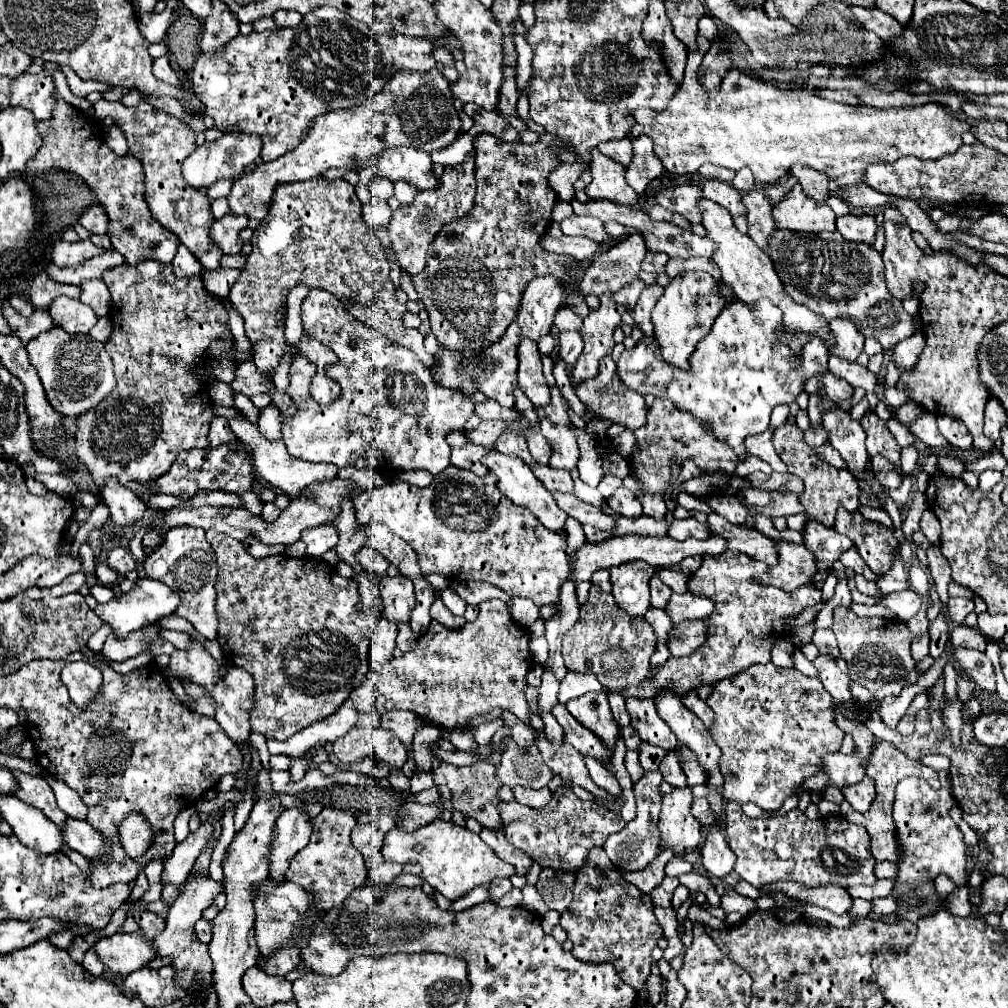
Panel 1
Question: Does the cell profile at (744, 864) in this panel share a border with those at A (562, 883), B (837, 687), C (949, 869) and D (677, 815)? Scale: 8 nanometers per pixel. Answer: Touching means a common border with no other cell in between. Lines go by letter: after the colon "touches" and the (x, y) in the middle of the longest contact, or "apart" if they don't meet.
A: apart
B: apart
C: touches (862, 885)
D: apart

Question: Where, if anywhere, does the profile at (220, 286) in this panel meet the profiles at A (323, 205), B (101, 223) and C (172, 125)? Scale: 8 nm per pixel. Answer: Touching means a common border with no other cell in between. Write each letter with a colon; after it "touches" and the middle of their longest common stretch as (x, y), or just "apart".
A: touches (233, 284)
B: apart
C: touches (211, 270)

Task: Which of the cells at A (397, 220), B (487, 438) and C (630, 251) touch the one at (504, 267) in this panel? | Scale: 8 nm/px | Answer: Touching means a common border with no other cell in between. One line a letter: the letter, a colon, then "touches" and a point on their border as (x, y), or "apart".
A: touches (451, 220)
B: apart
C: touches (581, 274)

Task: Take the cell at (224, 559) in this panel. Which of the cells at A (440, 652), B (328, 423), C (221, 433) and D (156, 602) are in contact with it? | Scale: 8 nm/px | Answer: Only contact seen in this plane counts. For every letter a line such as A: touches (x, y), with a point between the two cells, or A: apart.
A: touches (362, 683)
B: apart
C: apart
D: apart

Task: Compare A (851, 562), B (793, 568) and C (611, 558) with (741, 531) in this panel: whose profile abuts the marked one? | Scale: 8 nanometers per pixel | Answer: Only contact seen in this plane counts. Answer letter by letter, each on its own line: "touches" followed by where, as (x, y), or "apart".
A: apart
B: touches (775, 555)
C: touches (722, 538)

